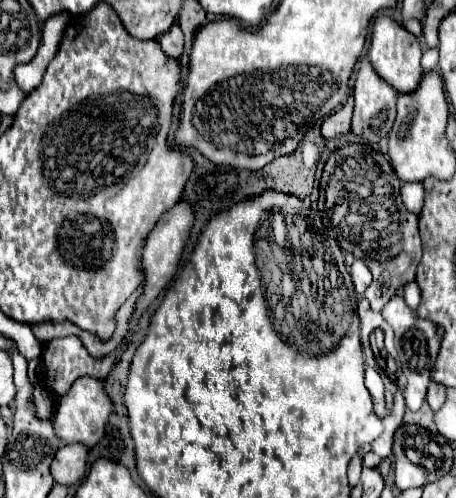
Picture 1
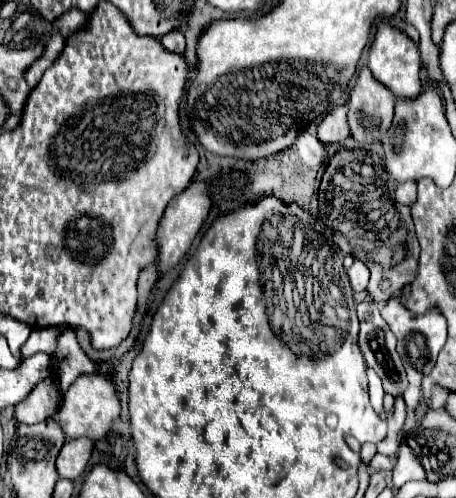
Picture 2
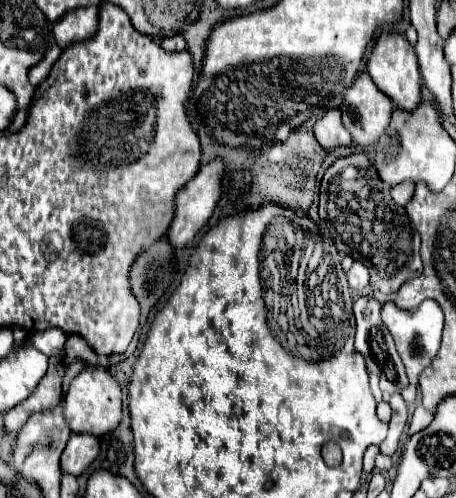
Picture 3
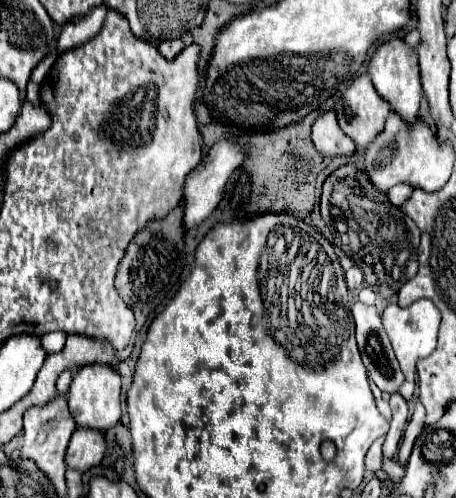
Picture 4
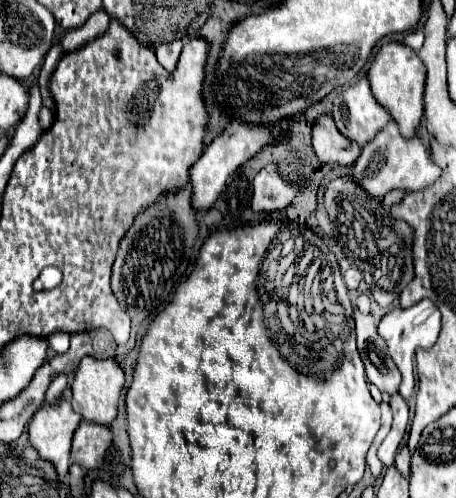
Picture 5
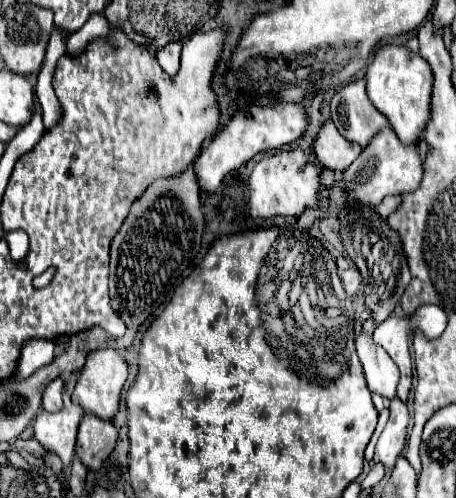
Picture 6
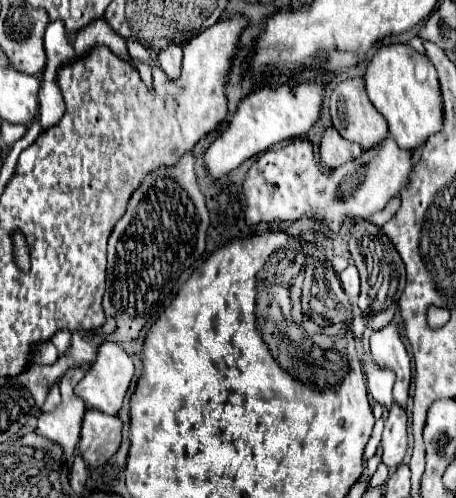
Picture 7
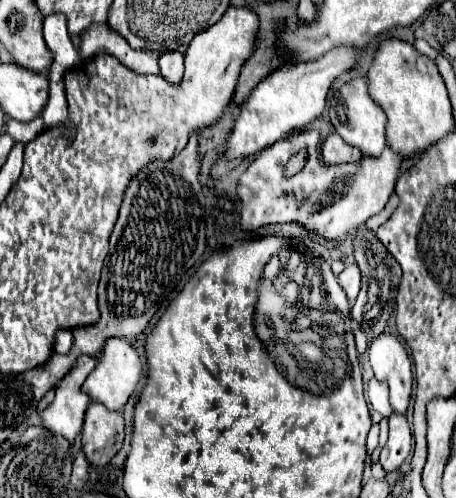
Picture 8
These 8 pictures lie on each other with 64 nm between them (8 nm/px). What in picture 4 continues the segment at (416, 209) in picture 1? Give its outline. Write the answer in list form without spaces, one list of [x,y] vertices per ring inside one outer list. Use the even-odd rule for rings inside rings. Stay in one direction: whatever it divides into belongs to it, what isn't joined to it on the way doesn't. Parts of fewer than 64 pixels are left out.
[[[410,184],[394,186],[394,188],[390,188],[390,190],[388,190],[388,200],[390,200],[394,206],[402,206],[402,204],[410,198],[412,190],[414,190],[414,188],[412,188]]]

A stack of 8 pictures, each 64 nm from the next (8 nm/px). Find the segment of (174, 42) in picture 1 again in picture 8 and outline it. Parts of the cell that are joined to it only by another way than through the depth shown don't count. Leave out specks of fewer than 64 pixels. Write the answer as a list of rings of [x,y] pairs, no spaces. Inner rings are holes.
[[[174,50],[174,52],[162,52],[160,54],[160,74],[170,82],[170,84],[178,84],[182,80],[182,72],[184,72],[184,56]]]

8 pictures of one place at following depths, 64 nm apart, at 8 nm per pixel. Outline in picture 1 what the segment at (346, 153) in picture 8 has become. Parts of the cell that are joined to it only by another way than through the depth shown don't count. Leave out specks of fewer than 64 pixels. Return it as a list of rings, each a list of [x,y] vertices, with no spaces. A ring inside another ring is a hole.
[[[348,96],[346,104],[336,112],[332,114],[328,120],[324,120],[322,124],[322,136],[324,138],[334,138],[334,136],[340,136],[344,132],[350,132],[350,122],[352,122],[352,96]]]

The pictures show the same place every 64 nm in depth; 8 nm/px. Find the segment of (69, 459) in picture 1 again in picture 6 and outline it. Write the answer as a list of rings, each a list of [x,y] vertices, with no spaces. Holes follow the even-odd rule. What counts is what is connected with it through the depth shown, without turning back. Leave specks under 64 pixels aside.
[[[86,414],[78,428],[76,458],[90,470],[100,470],[110,456],[118,438],[118,430],[108,420]]]

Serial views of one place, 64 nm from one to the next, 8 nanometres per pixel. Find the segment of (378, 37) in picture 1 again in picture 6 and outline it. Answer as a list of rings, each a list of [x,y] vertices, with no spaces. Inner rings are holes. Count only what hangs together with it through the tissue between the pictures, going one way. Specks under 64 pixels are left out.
[[[384,44],[376,52],[376,56],[374,56],[374,60],[366,72],[366,80],[376,84],[376,86],[366,86],[372,104],[380,112],[384,112],[390,126],[394,128],[394,132],[398,134],[398,138],[404,144],[418,142],[418,138],[420,138],[420,134],[422,134],[422,130],[430,118],[428,102],[430,102],[430,88],[432,86],[420,86],[424,80],[422,74],[426,68],[428,66],[420,54],[414,54],[406,46]]]

